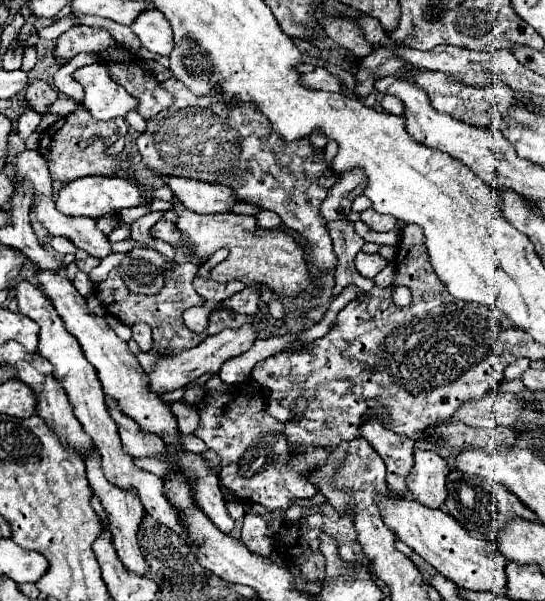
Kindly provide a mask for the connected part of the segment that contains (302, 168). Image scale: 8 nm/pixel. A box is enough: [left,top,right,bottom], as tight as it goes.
[137,77,337,271]

